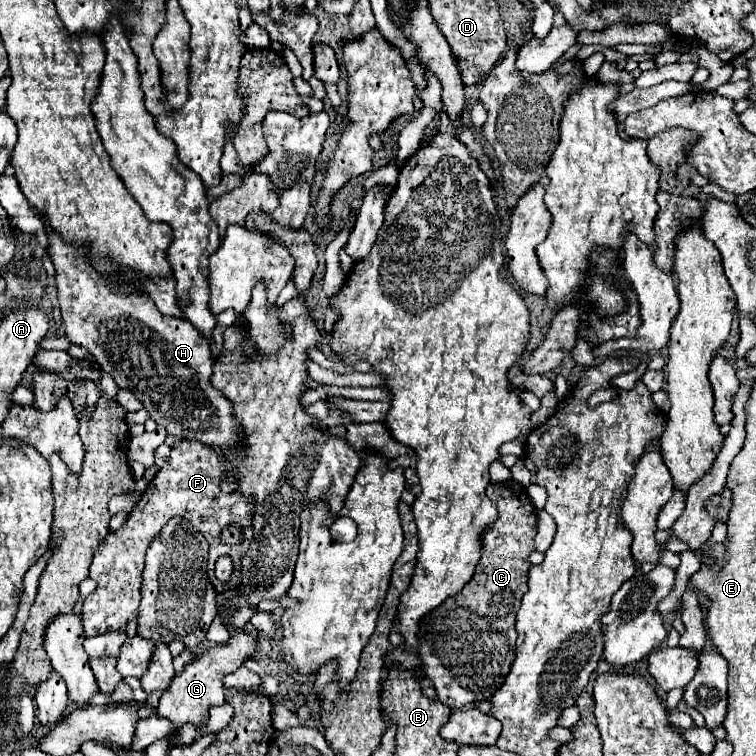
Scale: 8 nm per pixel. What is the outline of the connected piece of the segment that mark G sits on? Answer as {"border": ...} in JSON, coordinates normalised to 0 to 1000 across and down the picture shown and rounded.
{"border":[[[312,835],[304,840],[304,845],[294,853],[275,856],[272,861],[254,869],[249,880],[243,880],[243,888],[228,898],[222,919],[212,922],[209,946],[222,948],[230,954],[233,964],[243,956],[259,956],[267,959],[275,948],[275,938],[286,933],[296,933],[296,896],[310,890],[325,872],[336,869],[344,861],[344,851],[339,840],[331,840],[328,835]]]}

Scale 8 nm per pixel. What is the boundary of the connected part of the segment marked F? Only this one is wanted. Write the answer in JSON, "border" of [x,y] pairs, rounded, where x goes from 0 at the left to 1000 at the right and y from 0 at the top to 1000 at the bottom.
{"border":[[[241,583],[228,591],[225,612],[220,612],[198,636],[167,692],[156,702],[143,705],[135,724],[130,724],[124,731],[119,763],[127,769],[127,782],[111,792],[108,803],[114,843],[127,843],[143,835],[161,835],[167,832],[169,821],[183,813],[193,729],[201,713],[214,705],[214,697],[225,687],[241,684],[254,697],[259,697],[275,718],[291,718],[288,708],[302,692],[315,692],[323,700],[325,716],[333,713],[333,684],[339,673],[333,660],[320,649],[299,652],[291,647],[304,626],[307,623],[302,620],[299,607],[283,591],[254,583]]]}

